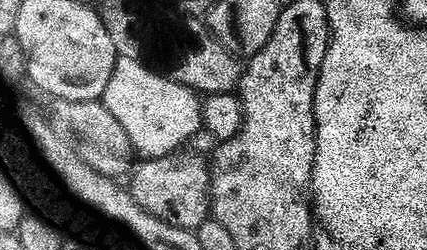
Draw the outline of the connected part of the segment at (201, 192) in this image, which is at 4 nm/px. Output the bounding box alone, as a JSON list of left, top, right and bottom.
[128,149,210,231]

